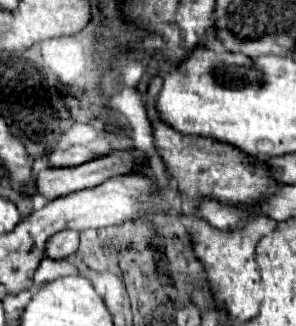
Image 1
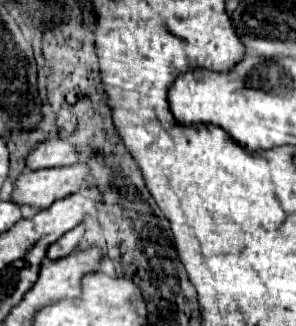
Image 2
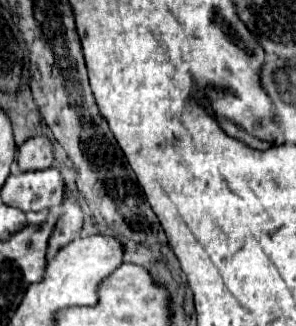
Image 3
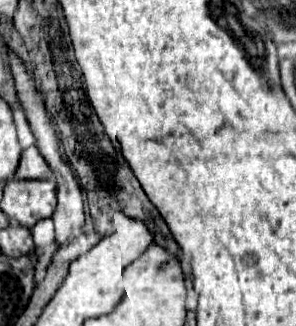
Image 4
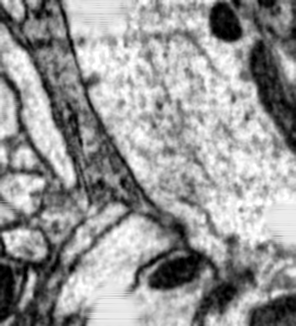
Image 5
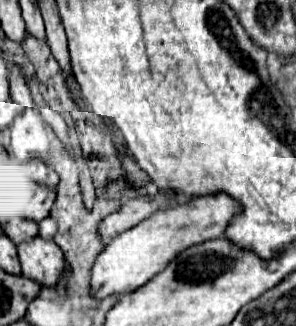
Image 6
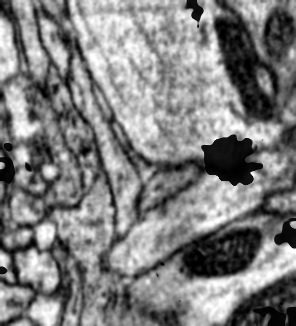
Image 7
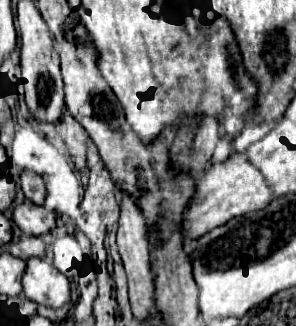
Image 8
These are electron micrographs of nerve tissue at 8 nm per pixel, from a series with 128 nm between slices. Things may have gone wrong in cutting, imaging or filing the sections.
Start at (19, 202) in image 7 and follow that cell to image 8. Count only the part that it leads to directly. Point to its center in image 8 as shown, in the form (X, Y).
(33, 220)

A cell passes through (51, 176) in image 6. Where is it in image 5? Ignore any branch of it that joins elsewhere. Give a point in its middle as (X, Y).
(24, 158)

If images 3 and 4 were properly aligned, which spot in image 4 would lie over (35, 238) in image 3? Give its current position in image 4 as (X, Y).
(37, 248)

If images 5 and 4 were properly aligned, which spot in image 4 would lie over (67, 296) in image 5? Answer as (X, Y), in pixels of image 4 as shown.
(69, 306)

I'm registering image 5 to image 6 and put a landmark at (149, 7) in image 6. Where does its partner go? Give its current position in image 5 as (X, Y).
(159, 10)

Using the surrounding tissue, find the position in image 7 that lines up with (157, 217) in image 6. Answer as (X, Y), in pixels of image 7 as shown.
(147, 214)

